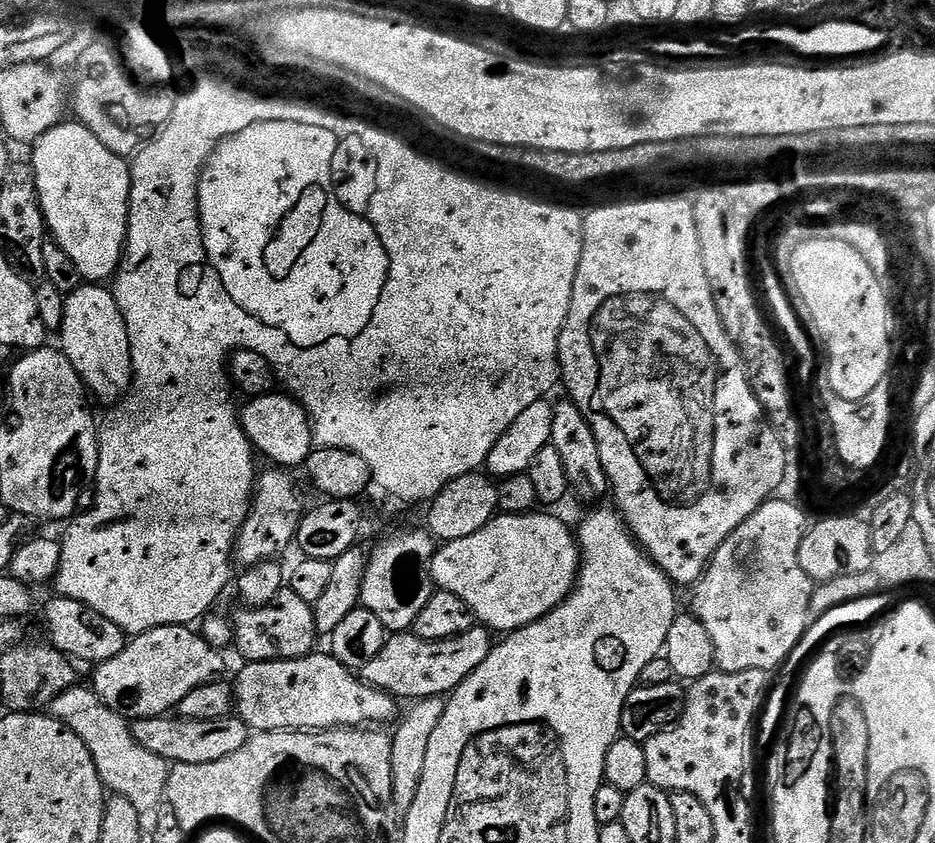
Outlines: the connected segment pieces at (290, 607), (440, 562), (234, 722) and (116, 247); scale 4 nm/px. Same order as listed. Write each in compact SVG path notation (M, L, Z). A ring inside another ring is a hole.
M286 586L270 602L261 608L248 608L234 617L234 648L241 652L245 661L257 664L267 660L297 660L313 655L312 648L318 641L313 605L302 602L290 586Z
M533 510L523 514L497 515L482 530L470 534L470 538L458 538L457 540L441 543L432 555L431 570L433 585L441 592L458 594L458 598L462 598L462 602L466 602L466 606L472 611L473 617L483 627L491 630L493 633L507 634L509 632L517 632L519 628L525 628L526 626L530 626L535 620L541 620L543 616L553 612L559 604L563 604L565 598L576 587L576 577L580 575L580 549L578 547L577 537L574 535L573 529L571 532L558 517L547 516L546 513L540 511L544 510Z
M236 714L226 717L224 720L172 719L173 717L171 715L155 716L154 718L146 718L145 720L131 721L131 725L134 738L138 738L138 742L141 746L146 746L146 750L150 750L150 754L158 754L158 758L177 764L218 762L218 758L226 758L230 754L234 754L234 750L242 750L242 746L246 746L246 742L250 735L248 725Z
M68 123L55 124L31 149L44 222L54 243L78 266L81 281L108 282L124 256L132 170L125 157L98 142L86 125Z

